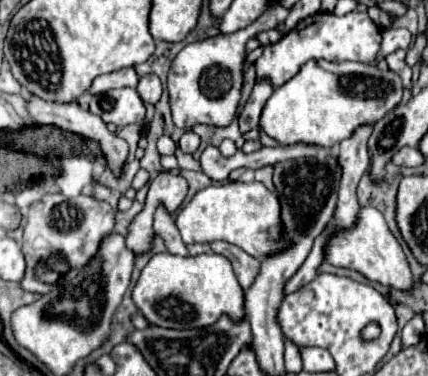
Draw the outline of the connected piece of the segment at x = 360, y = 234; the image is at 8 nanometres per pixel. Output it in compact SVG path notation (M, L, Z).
M360 207L356 215L356 225L352 229L336 229L326 241L324 261L336 267L348 267L364 273L368 279L374 279L390 289L406 291L412 287L412 273L406 261L406 255L400 243L392 237L382 213L374 207Z

